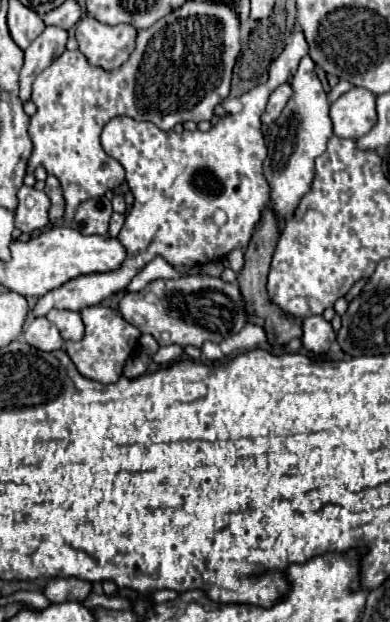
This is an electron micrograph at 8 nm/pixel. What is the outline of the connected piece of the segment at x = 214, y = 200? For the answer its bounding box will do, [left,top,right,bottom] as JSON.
[29,27,309,317]

